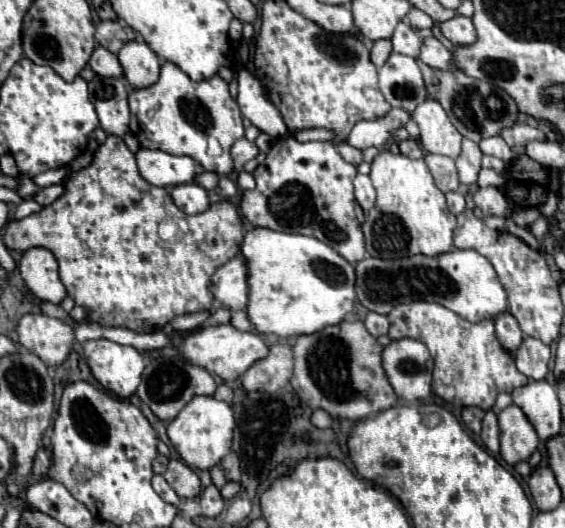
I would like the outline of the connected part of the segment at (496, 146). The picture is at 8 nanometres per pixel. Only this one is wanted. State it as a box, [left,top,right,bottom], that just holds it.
[480,137,512,163]

